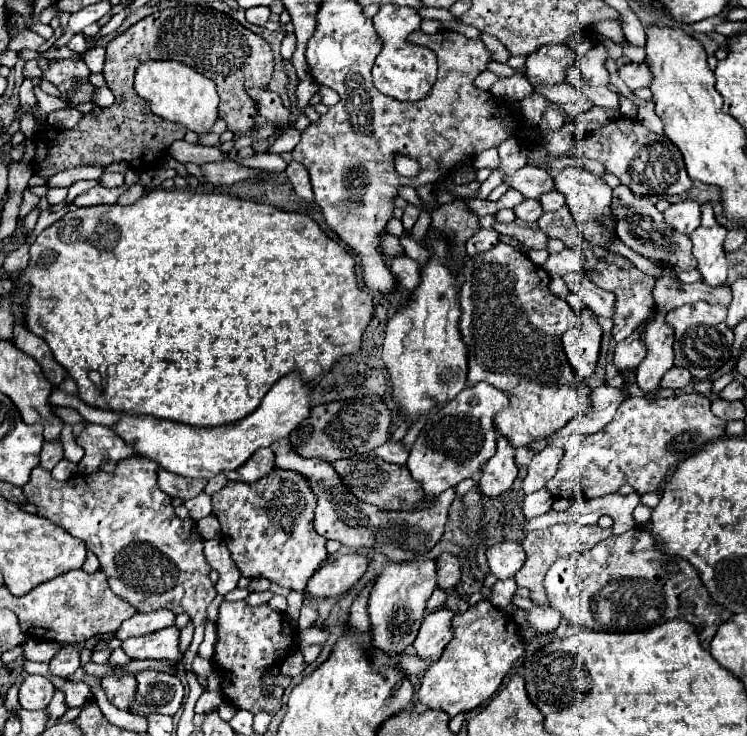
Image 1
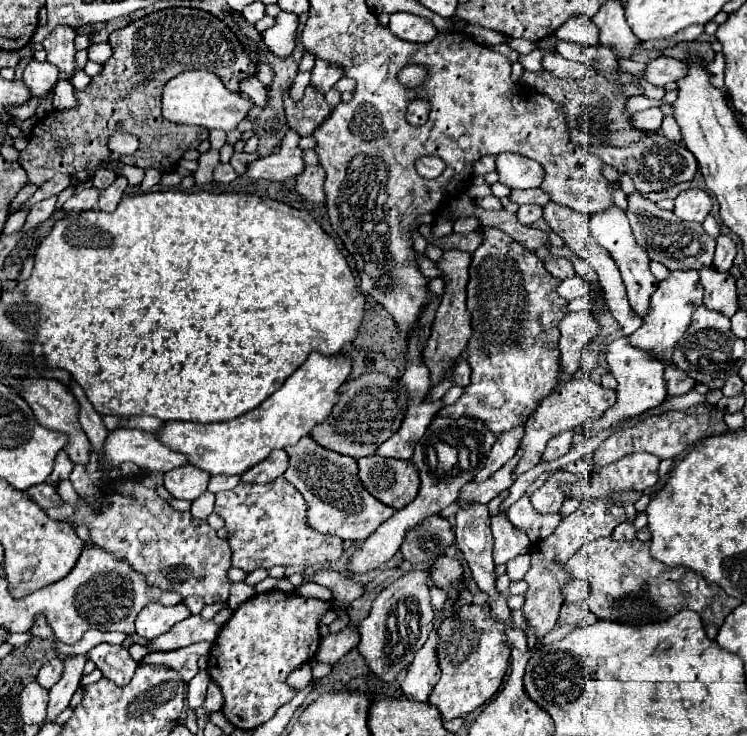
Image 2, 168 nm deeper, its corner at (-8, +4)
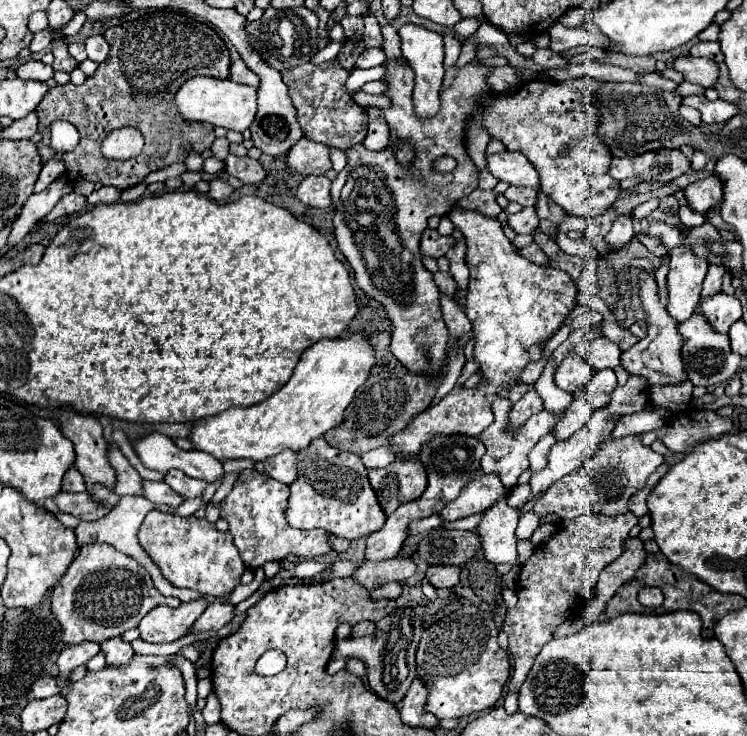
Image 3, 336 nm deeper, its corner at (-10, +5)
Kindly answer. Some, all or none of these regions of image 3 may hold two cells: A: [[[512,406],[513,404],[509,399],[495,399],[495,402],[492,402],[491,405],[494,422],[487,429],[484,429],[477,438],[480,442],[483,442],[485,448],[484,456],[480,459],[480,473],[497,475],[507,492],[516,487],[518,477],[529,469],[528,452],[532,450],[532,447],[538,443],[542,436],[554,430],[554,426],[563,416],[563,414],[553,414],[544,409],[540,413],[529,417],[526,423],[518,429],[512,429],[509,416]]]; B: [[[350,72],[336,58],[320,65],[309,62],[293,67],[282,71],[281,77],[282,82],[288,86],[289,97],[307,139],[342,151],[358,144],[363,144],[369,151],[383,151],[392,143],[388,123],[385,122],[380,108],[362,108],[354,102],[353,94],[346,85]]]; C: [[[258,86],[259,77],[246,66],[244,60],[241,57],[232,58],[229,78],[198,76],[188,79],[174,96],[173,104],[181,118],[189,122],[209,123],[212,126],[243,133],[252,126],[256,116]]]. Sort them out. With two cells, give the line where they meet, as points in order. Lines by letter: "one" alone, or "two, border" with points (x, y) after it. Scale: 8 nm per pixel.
A: one
B: two, border (363, 107), (367, 125), (363, 143)
C: two, border (228, 78), (242, 83), (256, 88)

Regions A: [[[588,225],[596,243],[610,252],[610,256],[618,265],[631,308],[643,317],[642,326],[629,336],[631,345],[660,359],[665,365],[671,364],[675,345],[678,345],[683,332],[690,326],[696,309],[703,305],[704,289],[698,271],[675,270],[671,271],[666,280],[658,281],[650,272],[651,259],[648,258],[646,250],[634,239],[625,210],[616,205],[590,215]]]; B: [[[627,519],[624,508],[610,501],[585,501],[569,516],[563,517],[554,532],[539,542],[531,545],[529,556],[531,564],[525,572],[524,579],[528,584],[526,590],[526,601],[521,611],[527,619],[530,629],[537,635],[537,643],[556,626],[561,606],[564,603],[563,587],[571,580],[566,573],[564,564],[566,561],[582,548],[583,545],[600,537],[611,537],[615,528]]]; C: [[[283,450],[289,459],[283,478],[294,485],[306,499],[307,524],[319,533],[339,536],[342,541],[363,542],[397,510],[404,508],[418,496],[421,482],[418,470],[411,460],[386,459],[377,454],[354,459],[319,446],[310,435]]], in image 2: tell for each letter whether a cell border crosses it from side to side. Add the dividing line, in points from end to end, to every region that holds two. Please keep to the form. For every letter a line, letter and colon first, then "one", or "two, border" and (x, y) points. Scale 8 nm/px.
A: two, border (659, 281), (649, 297), (647, 310), (643, 317)
B: one
C: two, border (357, 459), (357, 476), (362, 485), (383, 503), (390, 505), (396, 510)

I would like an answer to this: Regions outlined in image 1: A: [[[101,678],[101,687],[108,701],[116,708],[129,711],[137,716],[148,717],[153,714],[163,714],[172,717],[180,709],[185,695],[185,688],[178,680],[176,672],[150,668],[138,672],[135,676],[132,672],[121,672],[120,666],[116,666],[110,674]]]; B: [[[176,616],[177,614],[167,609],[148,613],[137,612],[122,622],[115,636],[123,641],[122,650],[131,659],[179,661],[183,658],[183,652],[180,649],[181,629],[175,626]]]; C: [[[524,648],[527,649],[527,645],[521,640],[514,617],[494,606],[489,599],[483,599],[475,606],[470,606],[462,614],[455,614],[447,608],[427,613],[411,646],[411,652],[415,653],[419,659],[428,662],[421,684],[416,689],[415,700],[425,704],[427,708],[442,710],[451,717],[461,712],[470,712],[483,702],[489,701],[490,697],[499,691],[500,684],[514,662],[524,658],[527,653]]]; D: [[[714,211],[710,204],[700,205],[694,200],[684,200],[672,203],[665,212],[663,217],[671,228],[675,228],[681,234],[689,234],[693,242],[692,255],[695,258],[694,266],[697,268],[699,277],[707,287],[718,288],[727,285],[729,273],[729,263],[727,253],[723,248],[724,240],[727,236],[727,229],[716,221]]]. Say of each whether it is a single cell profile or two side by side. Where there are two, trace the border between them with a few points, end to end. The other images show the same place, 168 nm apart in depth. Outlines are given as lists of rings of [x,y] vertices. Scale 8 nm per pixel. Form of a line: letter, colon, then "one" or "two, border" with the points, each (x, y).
A: two, border (135, 676), (134, 695), (130, 701), (129, 710)
B: two, border (174, 625), (157, 629), (152, 633), (127, 637), (123, 641)
C: two, border (455, 614), (450, 620), (452, 636), (447, 641), (438, 659), (428, 664)
D: two, border (701, 205), (700, 223), (691, 234)

